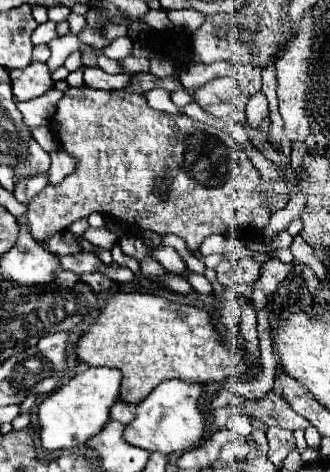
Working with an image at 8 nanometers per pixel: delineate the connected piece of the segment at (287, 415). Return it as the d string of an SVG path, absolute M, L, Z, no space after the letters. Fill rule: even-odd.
M269 392L263 400L241 404L241 410L267 426L279 426L285 430L305 430L309 426L309 420L293 412L287 400L283 400L277 392Z

